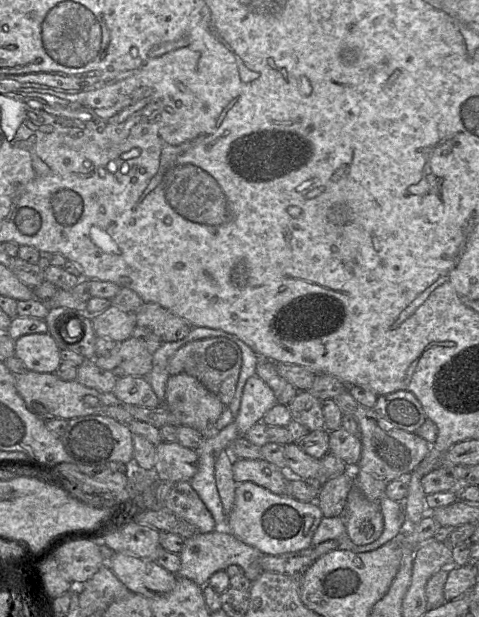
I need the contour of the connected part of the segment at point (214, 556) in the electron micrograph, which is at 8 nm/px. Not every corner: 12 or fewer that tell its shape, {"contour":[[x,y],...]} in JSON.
{"contour":[[227,529],[185,539],[175,575],[203,587],[238,565],[253,582],[263,573],[257,548]]}

